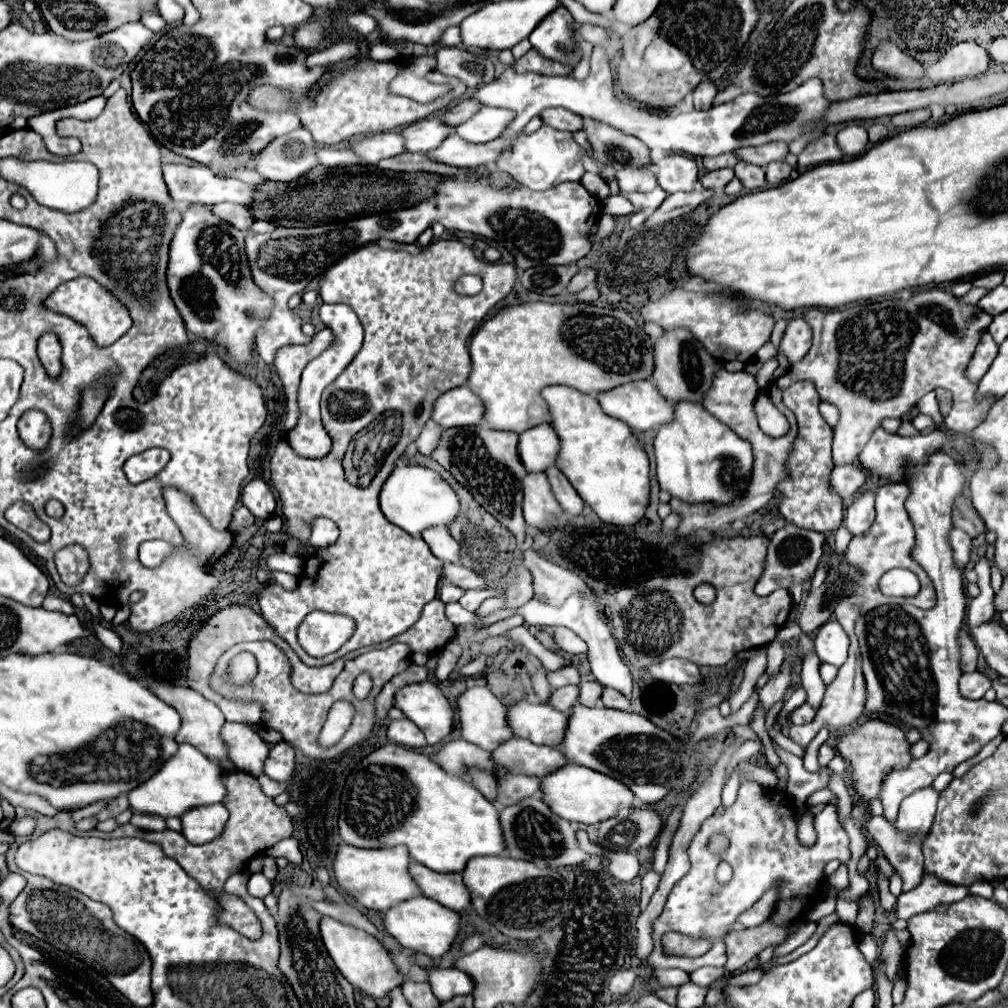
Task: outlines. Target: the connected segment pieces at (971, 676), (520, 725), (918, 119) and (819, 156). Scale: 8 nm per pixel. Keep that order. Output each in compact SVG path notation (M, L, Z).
M978 671L964 673L960 677L960 693L968 699L982 699L988 689L990 689L990 681Z
M522 699L508 707L508 727L512 733L536 745L558 747L566 721L568 713L552 709L548 703Z
M916 109L916 111L906 111L898 113L892 117L892 123L902 129L912 129L918 125L924 125L930 121L930 109Z
M824 135L816 141L812 141L800 155L798 155L798 167L814 167L820 163L830 163L830 161L840 161L842 151L836 145L834 135Z

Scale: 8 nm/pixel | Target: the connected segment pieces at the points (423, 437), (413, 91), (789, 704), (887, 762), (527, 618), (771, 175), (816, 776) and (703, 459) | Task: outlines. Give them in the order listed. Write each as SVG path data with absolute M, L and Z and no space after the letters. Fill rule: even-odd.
M428 421L420 433L420 437L414 441L416 449L422 453L422 455L430 455L432 449L436 447L436 441L440 439L440 433L442 433L442 427L436 425L434 421Z
M426 55L420 59L408 59L404 65L404 75L400 73L396 79L391 81L390 92L395 95L412 97L418 103L428 103L436 99L440 93L440 87L426 81L426 73L432 71L434 65L436 65L434 55Z
M798 685L798 687L794 687L794 689L790 691L790 695L788 695L788 699L784 701L784 707L782 707L777 721L780 721L782 725L786 725L786 723L788 723L788 713L792 713L792 709L796 709L800 703L806 703L806 689L804 689L802 685Z
M866 719L864 723L852 727L850 731L846 731L844 735L838 737L836 747L850 765L850 773L852 773L852 781L854 781L852 787L862 801L870 801L870 799L878 797L880 781L882 781L884 773L888 773L888 769L904 767L912 759L910 751L908 751L910 743L904 739L904 729L890 725L886 721L880 721L880 719Z
M588 595L588 597L568 597L566 603L562 607L552 607L552 605L542 605L538 601L528 601L526 605L522 605L520 609L516 609L516 613L520 613L524 617L524 623L530 627L552 627L552 625L564 625L568 629L572 629L582 641L588 643L588 661L590 661L590 669L592 675L596 677L598 683L602 683L604 687L612 687L620 693L624 693L626 697L630 697L632 693L632 675L628 671L628 667L624 665L620 653L618 653L618 645L616 639L612 637L608 625L604 623L602 615L600 615L600 603L598 603L598 595Z
M774 161L770 165L766 165L766 181L768 187L776 187L782 185L784 181L788 181L792 167L786 161Z
M776 745L776 753L780 755L782 763L786 763L786 767L788 767L788 787L786 787L786 791L794 797L796 807L802 807L812 793L828 787L830 775L832 775L830 767L822 767L818 773L808 773L802 767L800 757L784 751L778 745Z
M678 401L674 407L674 419L658 429L654 439L656 453L656 477L660 489L672 493L672 497L684 499L688 503L716 501L732 503L740 497L748 485L752 469L752 447L748 441L736 437L728 425L718 421L700 403ZM732 475L732 493L730 493Z

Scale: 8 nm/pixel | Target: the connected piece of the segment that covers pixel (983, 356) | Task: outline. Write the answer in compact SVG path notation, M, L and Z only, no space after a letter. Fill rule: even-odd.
M984 333L968 367L966 367L966 377L972 383L980 383L980 379L988 371L988 365L992 363L992 357L996 357L996 349L998 349L998 345L992 341L992 337L988 333Z

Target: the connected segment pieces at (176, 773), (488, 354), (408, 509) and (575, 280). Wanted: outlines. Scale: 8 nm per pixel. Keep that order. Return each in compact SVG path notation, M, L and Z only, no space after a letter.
M180 745L176 755L172 755L158 773L154 773L148 781L140 783L128 793L130 809L138 813L148 815L160 815L160 817L178 817L190 807L198 805L210 805L220 803L224 799L224 785L220 781L222 771L216 763L212 763L206 755L202 755L192 745Z
M528 301L502 307L486 319L470 337L470 357L472 373L466 385L482 399L486 425L490 429L522 433L532 425L550 421L548 405L540 397L546 385L568 385L582 393L598 393L628 381L648 379L648 373L652 373L652 339L624 309L608 309L590 303L566 305Z
M398 465L380 491L380 509L384 517L410 535L420 535L432 525L448 525L458 515L460 503L452 487L432 469L420 465Z
M591 267L580 270L570 281L568 291L570 293L578 293L586 288L590 283L594 282L597 276L595 269Z

